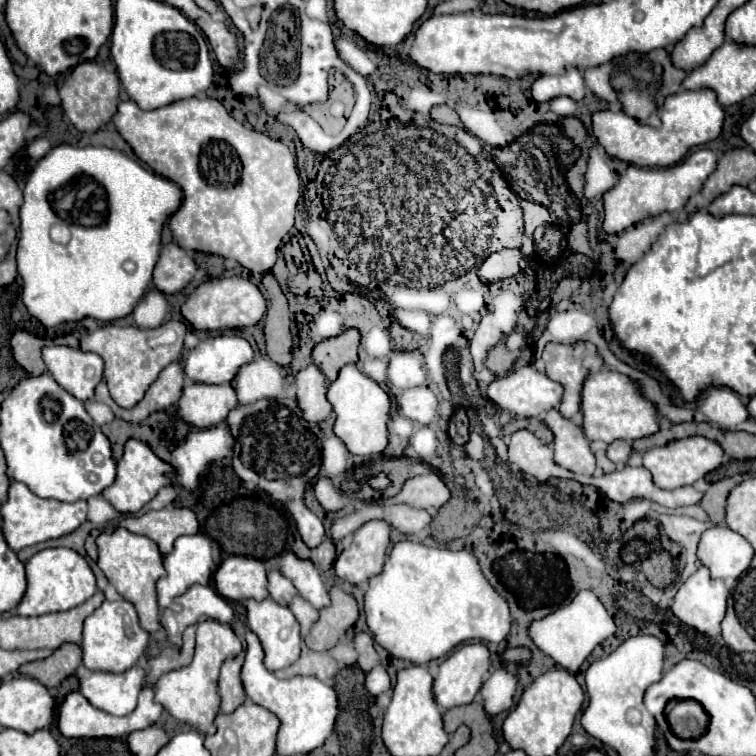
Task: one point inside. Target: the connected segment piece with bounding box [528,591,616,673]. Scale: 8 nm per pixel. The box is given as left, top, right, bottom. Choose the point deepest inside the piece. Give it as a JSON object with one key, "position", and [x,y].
{"position":[569,634]}

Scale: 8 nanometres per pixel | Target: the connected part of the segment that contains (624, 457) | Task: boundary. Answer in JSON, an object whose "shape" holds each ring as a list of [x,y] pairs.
{"shape":[[[614,441],[610,447],[608,447],[608,459],[614,461],[618,467],[624,467],[628,465],[628,459],[632,455],[632,445],[628,441]]]}

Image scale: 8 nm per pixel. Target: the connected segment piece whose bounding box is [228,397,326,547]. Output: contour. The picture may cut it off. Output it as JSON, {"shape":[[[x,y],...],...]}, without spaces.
{"shape":[[[286,397],[284,401],[260,399],[250,405],[238,405],[230,411],[228,425],[236,439],[232,457],[234,473],[244,483],[252,483],[280,501],[294,517],[302,541],[308,547],[318,547],[326,531],[322,521],[304,505],[304,493],[306,485],[316,479],[320,469],[320,427],[304,419],[294,397]]]}

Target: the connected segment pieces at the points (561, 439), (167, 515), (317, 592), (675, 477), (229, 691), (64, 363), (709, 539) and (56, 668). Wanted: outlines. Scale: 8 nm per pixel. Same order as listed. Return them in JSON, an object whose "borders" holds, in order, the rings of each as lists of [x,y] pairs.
{"borders":[[[[558,409],[548,411],[544,423],[548,423],[548,427],[554,431],[554,461],[572,473],[592,475],[596,457],[584,435],[584,429],[570,419],[564,419]]],[[[164,507],[160,511],[150,511],[142,517],[126,517],[120,521],[132,533],[146,535],[154,539],[160,547],[162,555],[172,553],[174,541],[180,535],[196,535],[198,533],[198,519],[192,509],[184,507]]],[[[286,553],[280,561],[280,571],[282,571],[282,575],[286,575],[294,583],[298,593],[306,601],[310,601],[316,609],[328,607],[328,603],[330,603],[328,589],[324,587],[322,575],[312,565],[312,561],[298,559],[294,553]]],[[[694,435],[688,439],[674,439],[664,447],[652,447],[644,451],[642,457],[644,457],[644,467],[652,473],[654,483],[660,489],[676,489],[682,485],[692,485],[704,475],[708,475],[710,471],[718,469],[724,459],[724,449],[716,441]]],[[[236,657],[232,661],[226,661],[226,665],[220,671],[218,679],[218,691],[222,695],[222,713],[232,713],[236,707],[240,707],[246,701],[246,693],[242,687],[240,679],[240,669],[242,669],[244,659]]],[[[48,345],[42,351],[50,375],[80,401],[94,397],[94,387],[102,381],[104,361],[96,353],[66,345]]],[[[714,525],[702,533],[698,559],[718,579],[738,579],[752,561],[752,545],[728,525]]],[[[66,643],[60,649],[56,649],[48,659],[22,665],[20,673],[34,677],[46,687],[58,687],[66,677],[76,673],[80,663],[82,663],[82,649],[78,645]]]]}

